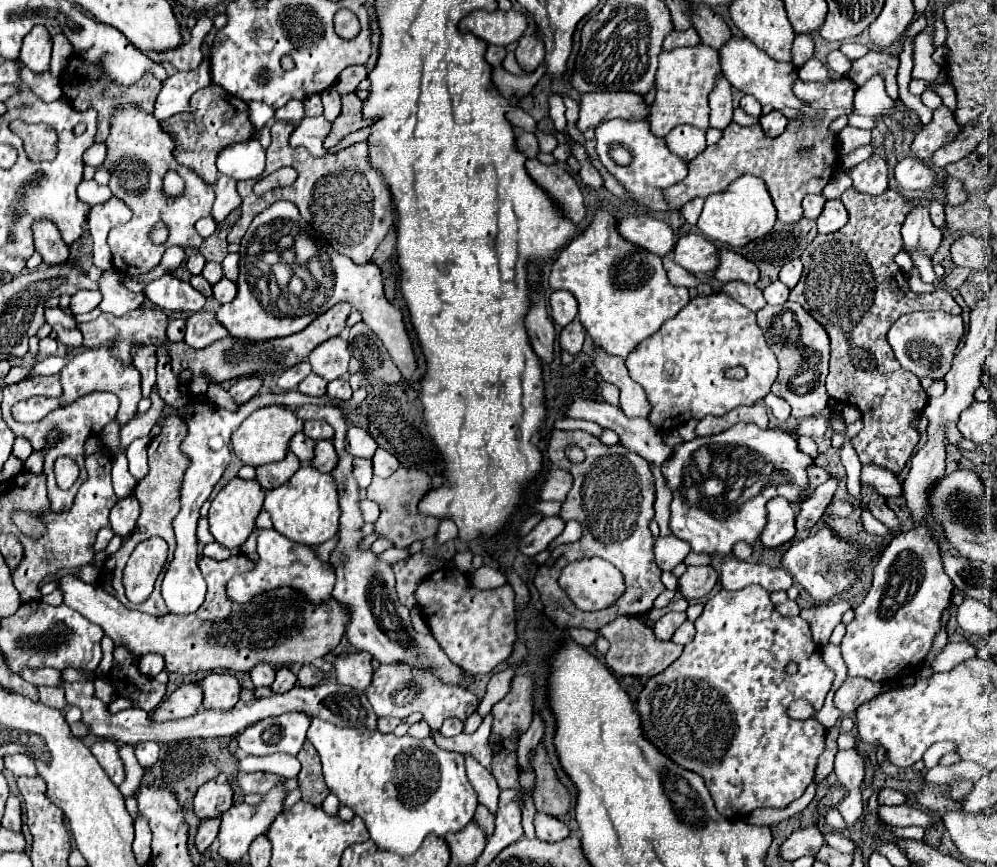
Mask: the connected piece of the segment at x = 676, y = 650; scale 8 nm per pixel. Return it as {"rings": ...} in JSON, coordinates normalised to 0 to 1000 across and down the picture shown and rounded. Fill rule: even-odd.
{"rings":[[[619,710],[615,717],[607,720],[601,727],[601,734],[611,738],[613,747],[607,757],[607,761],[621,777],[653,782],[657,777],[665,775],[669,768],[673,768],[685,752],[685,745],[681,745],[673,738],[671,740],[659,740],[659,736],[655,736],[655,727],[647,720],[643,720],[639,713],[633,713],[633,710]]]}

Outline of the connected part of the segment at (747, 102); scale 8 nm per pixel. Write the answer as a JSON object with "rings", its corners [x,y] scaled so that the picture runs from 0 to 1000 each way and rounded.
{"rings":[[[745,111],[743,118],[741,118],[741,122],[743,122],[749,131],[753,131],[753,134],[757,134],[757,136],[763,136],[763,127],[765,127],[765,122],[759,118],[757,111]]]}

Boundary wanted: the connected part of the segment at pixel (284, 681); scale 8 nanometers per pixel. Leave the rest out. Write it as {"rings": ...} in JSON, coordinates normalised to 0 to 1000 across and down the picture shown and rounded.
{"rings":[[[284,768],[278,773],[278,780],[276,780],[276,787],[272,789],[272,796],[278,800],[284,800],[284,798],[290,798],[296,789],[298,789],[296,775],[292,775],[292,770]]]}

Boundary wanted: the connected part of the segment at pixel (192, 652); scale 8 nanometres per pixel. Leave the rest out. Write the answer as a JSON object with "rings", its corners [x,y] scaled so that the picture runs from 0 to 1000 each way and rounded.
{"rings":[[[244,639],[232,641],[222,648],[204,641],[200,646],[200,657],[204,660],[204,667],[208,671],[208,690],[206,690],[204,699],[190,710],[176,710],[176,708],[151,710],[151,708],[143,708],[137,704],[129,704],[129,701],[121,699],[121,694],[117,694],[117,690],[113,690],[111,685],[101,681],[101,676],[85,674],[75,662],[61,664],[57,669],[59,671],[57,678],[63,683],[63,694],[69,701],[83,708],[89,717],[101,722],[103,729],[115,743],[129,745],[129,750],[133,750],[133,754],[147,754],[147,752],[161,754],[165,759],[165,770],[170,775],[178,775],[178,777],[210,775],[216,770],[250,775],[252,768],[256,768],[258,764],[270,764],[274,768],[276,766],[312,766],[312,764],[324,759],[326,754],[330,754],[332,750],[336,750],[336,745],[342,740],[342,736],[346,731],[348,706],[334,690],[330,694],[324,694],[322,699],[310,699],[310,694],[306,694],[306,690],[302,690],[302,685],[298,685],[298,681],[272,681],[270,685],[266,685],[266,690],[258,690],[256,699],[238,699],[236,694],[230,694],[230,690],[226,690],[226,671],[234,662],[240,662],[240,660],[246,660],[252,655],[254,655],[254,648],[248,646]]]}

